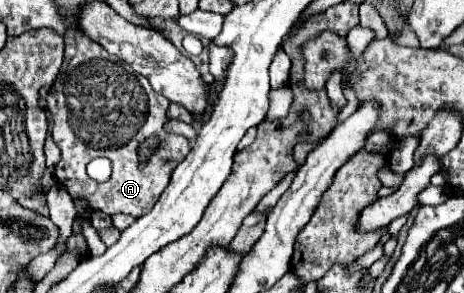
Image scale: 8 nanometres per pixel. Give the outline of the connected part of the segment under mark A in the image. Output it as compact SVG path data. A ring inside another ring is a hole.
M71 27L65 35L61 73L47 93L47 109L55 121L53 141L61 151L61 161L55 165L57 183L63 185L71 197L83 197L91 209L99 209L107 215L145 215L167 187L173 167L189 153L189 141L185 137L163 131L167 107L169 99L157 95L145 77L139 77L129 65ZM149 137L161 141L143 163L139 147ZM95 157L107 157L111 161L113 173L105 183L97 183L85 173L87 163ZM165 157L171 157L171 163L165 165Z

